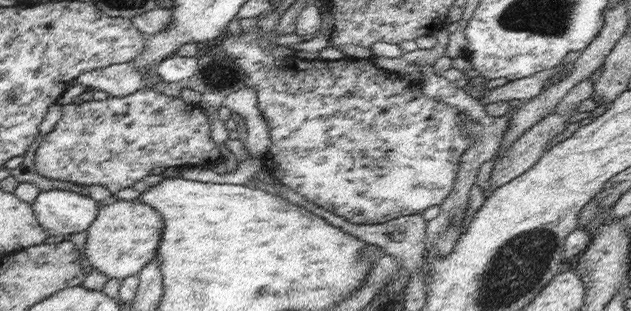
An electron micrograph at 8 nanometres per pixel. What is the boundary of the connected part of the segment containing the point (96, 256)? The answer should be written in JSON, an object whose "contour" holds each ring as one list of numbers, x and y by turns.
{"contour":[[141,196,134,200,117,200,99,208,93,224,87,229,85,254,88,263,109,279,124,279,139,274,142,268,157,257,164,222,153,207,146,205]]}

